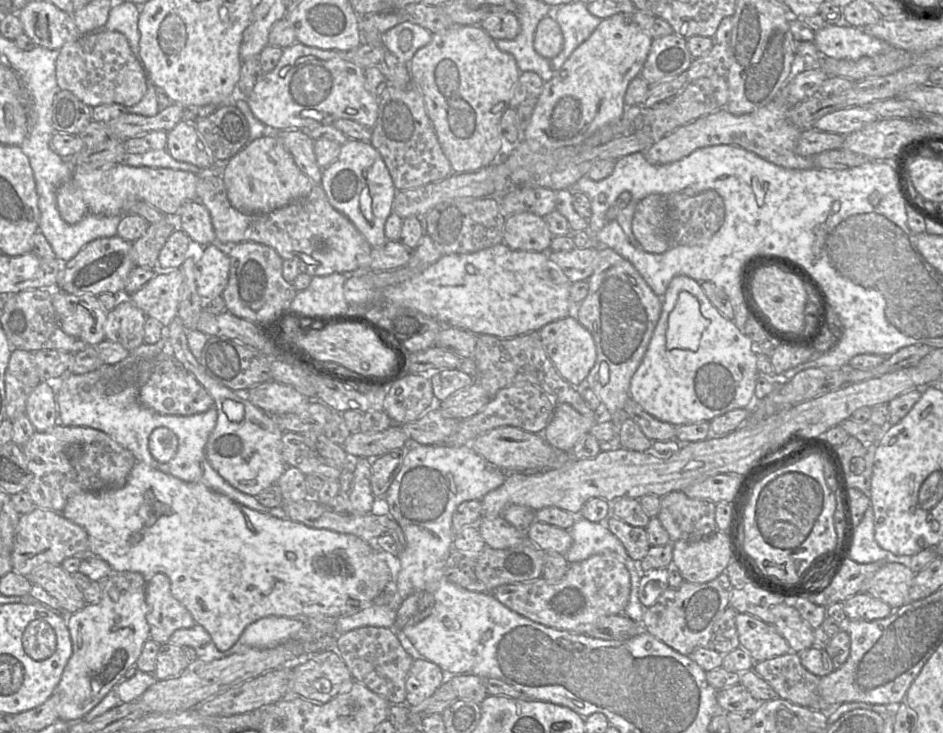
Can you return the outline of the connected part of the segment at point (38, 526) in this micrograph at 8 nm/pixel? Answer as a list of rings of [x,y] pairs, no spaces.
[[[35,507],[30,513],[20,515],[11,554],[12,570],[27,576],[41,564],[60,565],[64,559],[88,549],[88,535],[84,528],[66,519],[60,512]]]

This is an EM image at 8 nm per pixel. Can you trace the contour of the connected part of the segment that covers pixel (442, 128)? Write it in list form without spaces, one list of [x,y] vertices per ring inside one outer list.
[[[479,25],[453,26],[445,32],[433,34],[430,43],[425,47],[420,48],[415,53],[414,57],[408,64],[408,68],[411,75],[412,84],[423,95],[428,117],[430,118],[433,128],[436,132],[440,146],[451,164],[452,173],[475,172],[496,162],[498,159],[504,158],[501,154],[501,149],[503,147],[503,135],[500,131],[500,121],[506,109],[509,107],[510,100],[513,95],[513,90],[521,73],[518,68],[516,59],[512,54],[501,51],[497,47],[495,39],[493,39]]]

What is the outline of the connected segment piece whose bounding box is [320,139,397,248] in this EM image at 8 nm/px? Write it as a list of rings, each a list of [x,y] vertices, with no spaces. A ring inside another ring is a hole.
[[[349,139],[343,144],[338,159],[323,169],[320,186],[330,204],[353,223],[372,248],[386,244],[388,240],[384,227],[392,213],[397,190],[384,160],[370,142]],[[367,185],[372,198],[373,220],[371,222],[362,214],[359,203],[361,191]]]

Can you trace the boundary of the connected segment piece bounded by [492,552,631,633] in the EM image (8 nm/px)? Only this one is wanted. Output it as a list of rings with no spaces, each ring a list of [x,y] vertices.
[[[611,552],[571,563],[557,583],[549,583],[541,577],[530,582],[501,585],[492,595],[508,609],[534,622],[571,633],[586,633],[586,629],[600,618],[623,614],[630,591],[630,573],[620,557]]]

